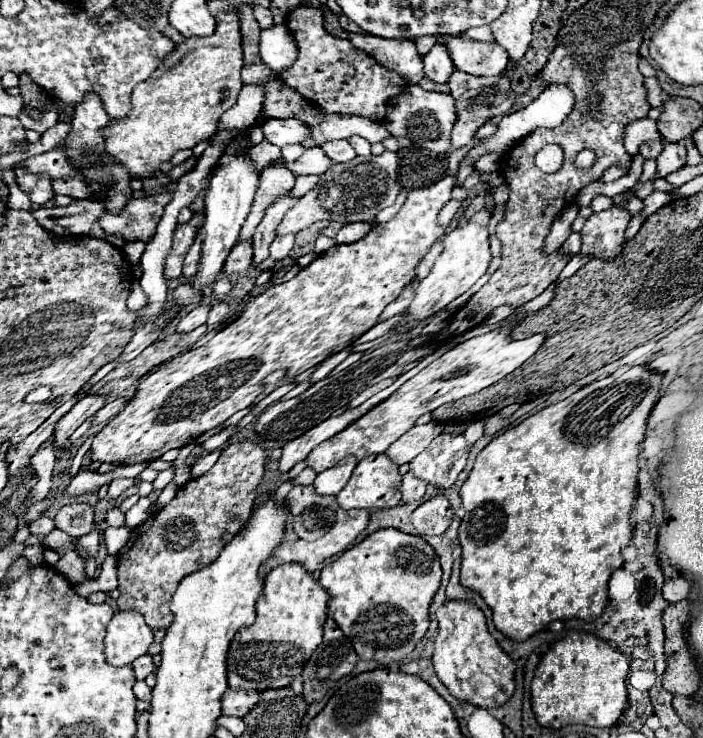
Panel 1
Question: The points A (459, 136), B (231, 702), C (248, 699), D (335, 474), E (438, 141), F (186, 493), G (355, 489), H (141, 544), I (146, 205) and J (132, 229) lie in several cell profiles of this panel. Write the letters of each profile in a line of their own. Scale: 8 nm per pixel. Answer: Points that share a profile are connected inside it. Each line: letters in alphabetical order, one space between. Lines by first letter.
A
B C
D
E
F H
G
I J

